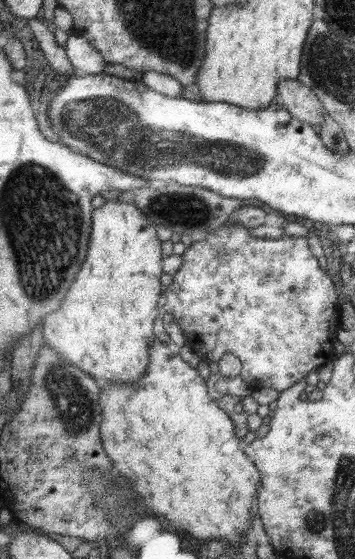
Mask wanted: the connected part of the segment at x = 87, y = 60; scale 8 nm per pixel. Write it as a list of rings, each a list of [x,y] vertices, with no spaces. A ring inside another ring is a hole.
[[[69,34],[63,48],[71,66],[80,74],[102,73],[106,63],[96,48],[86,38]]]

